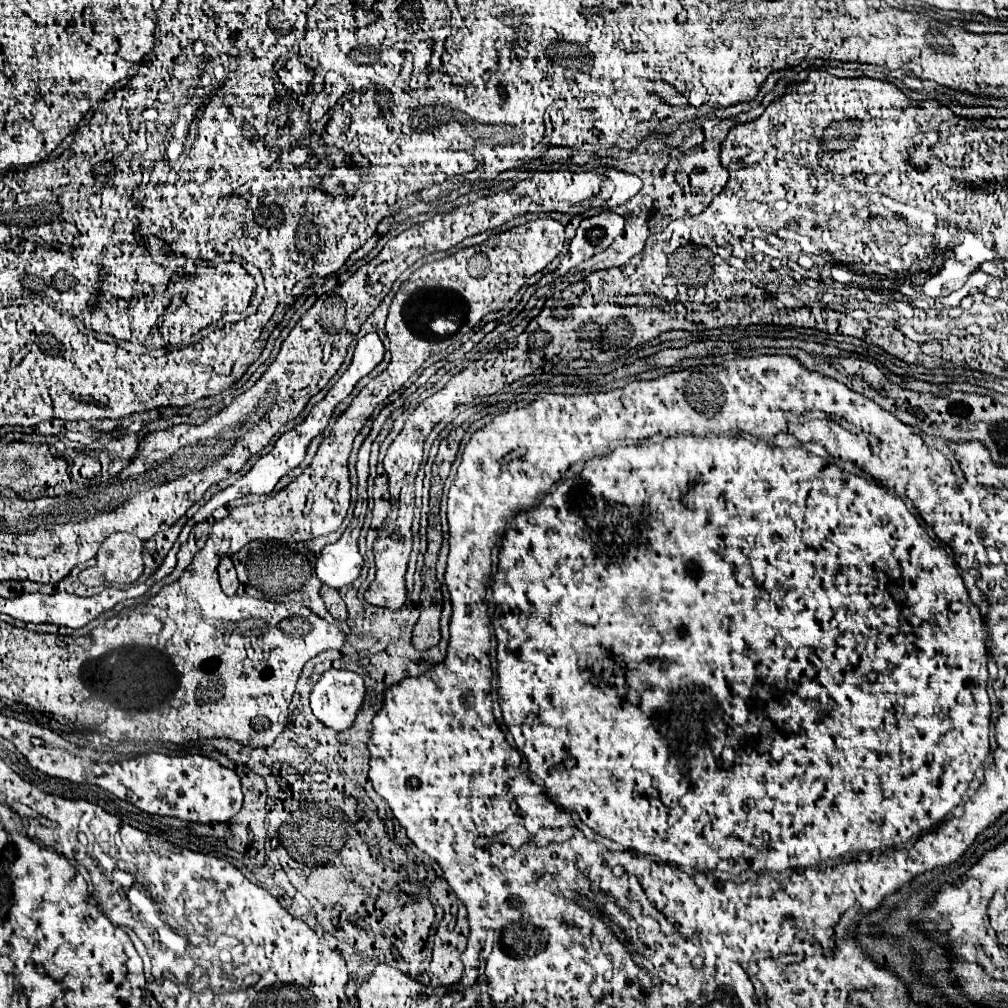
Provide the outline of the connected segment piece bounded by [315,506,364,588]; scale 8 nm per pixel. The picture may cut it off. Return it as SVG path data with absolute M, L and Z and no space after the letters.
M364 506L361 510L357 510L357 514L354 508L354 516L347 532L335 544L329 544L323 548L315 564L317 576L323 584L341 588L359 578L359 572L363 568L363 556L359 554L357 540L359 540L359 530L364 524L363 512Z

